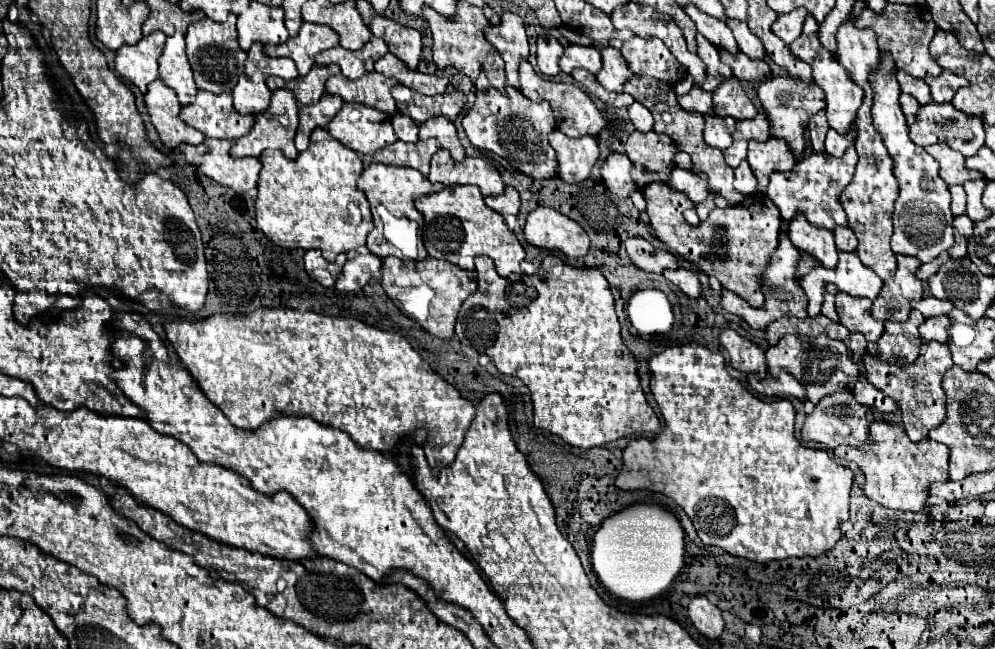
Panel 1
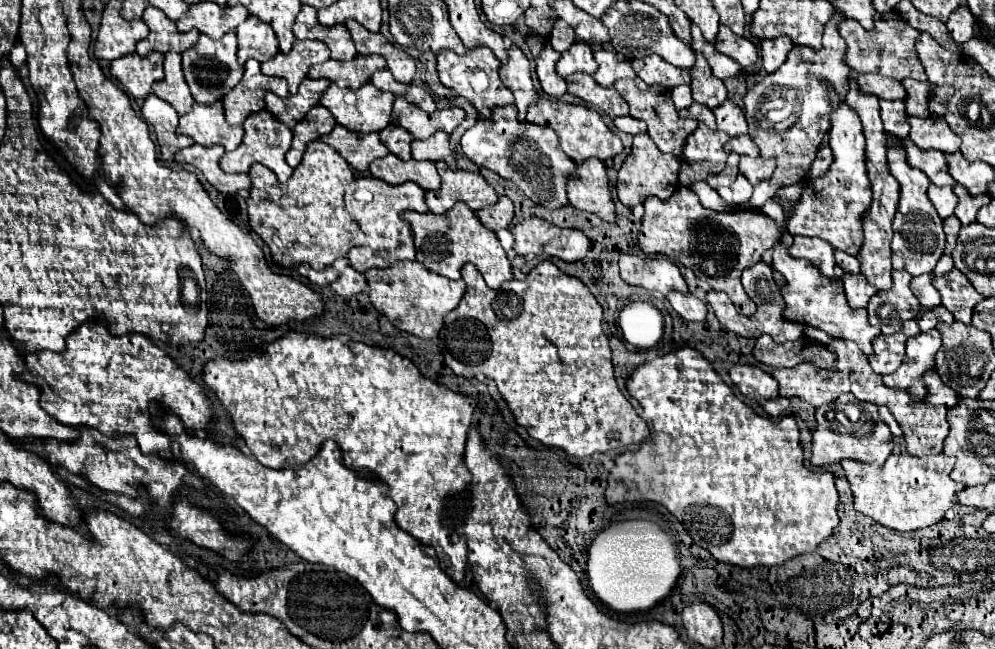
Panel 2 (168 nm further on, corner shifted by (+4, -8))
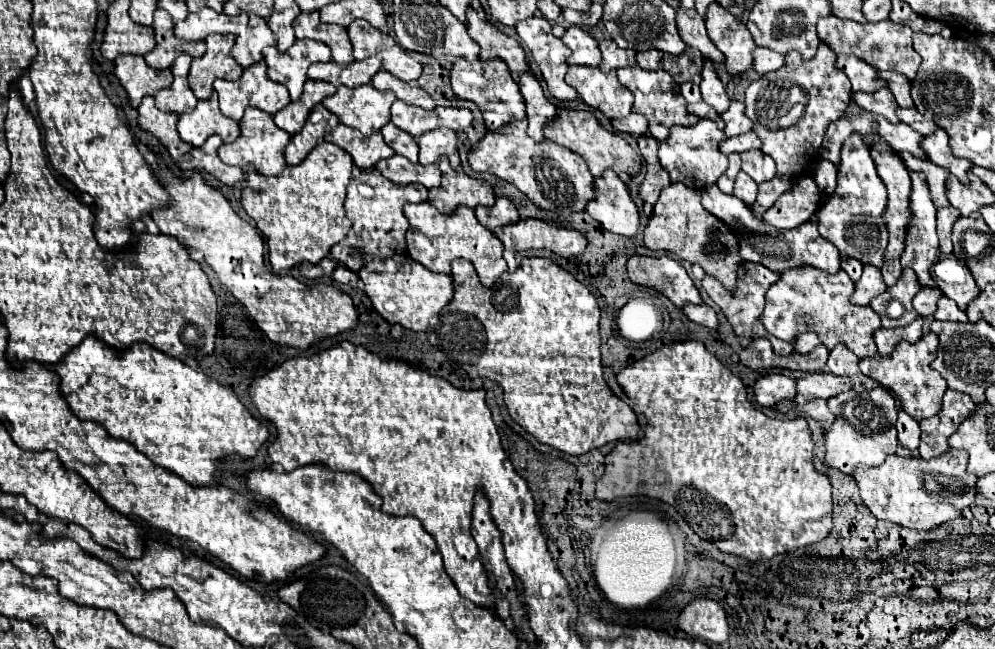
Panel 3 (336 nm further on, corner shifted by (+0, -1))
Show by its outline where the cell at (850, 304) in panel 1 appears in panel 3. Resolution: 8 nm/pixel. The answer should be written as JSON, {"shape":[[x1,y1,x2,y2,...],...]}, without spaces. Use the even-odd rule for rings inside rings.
{"shape":[[790,268,784,270,780,280,768,290,760,322,770,336,786,342,796,340,806,330,816,332,828,350,832,350,836,344,846,344,846,348,850,348,858,358,872,356,876,350,872,334,880,328,880,316,872,308,852,304,852,292,854,282,842,270,830,276,814,268]]}

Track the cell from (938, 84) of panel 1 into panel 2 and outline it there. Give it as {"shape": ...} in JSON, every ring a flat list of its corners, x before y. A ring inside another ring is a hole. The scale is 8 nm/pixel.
{"shape":[[904,79,902,85,908,91,906,97,906,111,914,117,930,117,930,97,932,97,932,83,922,83,916,79]]}

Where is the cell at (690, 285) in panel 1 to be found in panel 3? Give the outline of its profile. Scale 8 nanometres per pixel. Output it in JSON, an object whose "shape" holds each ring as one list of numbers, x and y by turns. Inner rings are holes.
{"shape":[[690,304,690,306,686,306,684,314,686,314,692,322,696,322,696,324,702,324,702,326,706,326,706,328,718,330,716,312,714,312,714,308,710,308,710,306,706,306,706,304,702,304,702,306]]}

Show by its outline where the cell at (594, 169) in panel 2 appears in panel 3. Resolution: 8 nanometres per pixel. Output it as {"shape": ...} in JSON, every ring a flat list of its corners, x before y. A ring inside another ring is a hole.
{"shape":[[606,172,602,180,596,180,598,196,586,206,586,212,602,224,604,230,634,238,640,226,640,214,630,198,628,186,618,178,616,172]]}

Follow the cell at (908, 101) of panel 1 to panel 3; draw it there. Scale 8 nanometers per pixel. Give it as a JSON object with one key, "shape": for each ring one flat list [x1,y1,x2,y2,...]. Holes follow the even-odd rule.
{"shape":[[880,88,874,94,866,94,866,92,852,92,852,102,856,106,860,106,866,112,874,112,874,114,882,114,886,116,890,122,900,122,896,116,896,104,894,104,894,96,890,96,890,92,886,92,886,88]]}

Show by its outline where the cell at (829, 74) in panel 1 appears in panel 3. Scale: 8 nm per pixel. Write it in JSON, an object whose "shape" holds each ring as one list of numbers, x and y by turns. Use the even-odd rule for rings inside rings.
{"shape":[[850,136,842,146,842,162,838,172,836,194,818,210,818,230,820,236,832,242,842,256,856,258,862,264,882,266,882,256,888,246,888,230,882,220,886,210,886,188,876,174,874,160,862,136]]}

